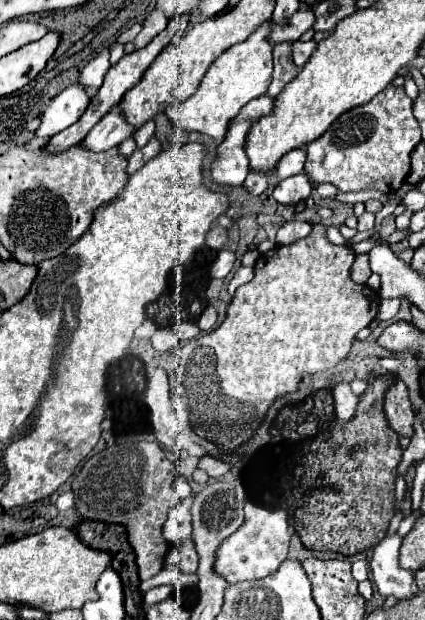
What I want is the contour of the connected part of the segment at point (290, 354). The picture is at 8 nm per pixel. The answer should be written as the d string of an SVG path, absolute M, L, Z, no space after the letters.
M313 223L313 231L305 237L305 239L299 239L291 245L277 245L275 249L271 249L269 253L261 255L255 263L255 277L247 283L247 285L241 285L235 295L233 295L233 301L229 303L229 309L227 309L227 317L225 321L213 329L211 333L205 333L205 335L199 335L195 339L191 339L189 343L185 343L181 347L181 371L183 371L183 387L185 387L185 395L189 399L189 419L191 419L191 425L195 429L195 433L203 439L209 439L217 445L221 445L223 449L231 451L231 449L237 449L239 445L243 445L247 439L251 439L255 435L255 429L259 427L261 419L265 417L267 409L271 407L271 403L283 395L283 393L291 393L297 389L299 381L303 379L305 373L317 373L317 371L325 371L325 369L333 369L351 349L351 343L355 339L355 335L367 327L375 315L377 315L377 307L379 307L379 293L369 289L367 285L357 285L353 279L351 279L351 265L355 261L355 253L353 249L345 247L345 245L335 245L331 243L327 237L325 237L325 225L323 223Z

